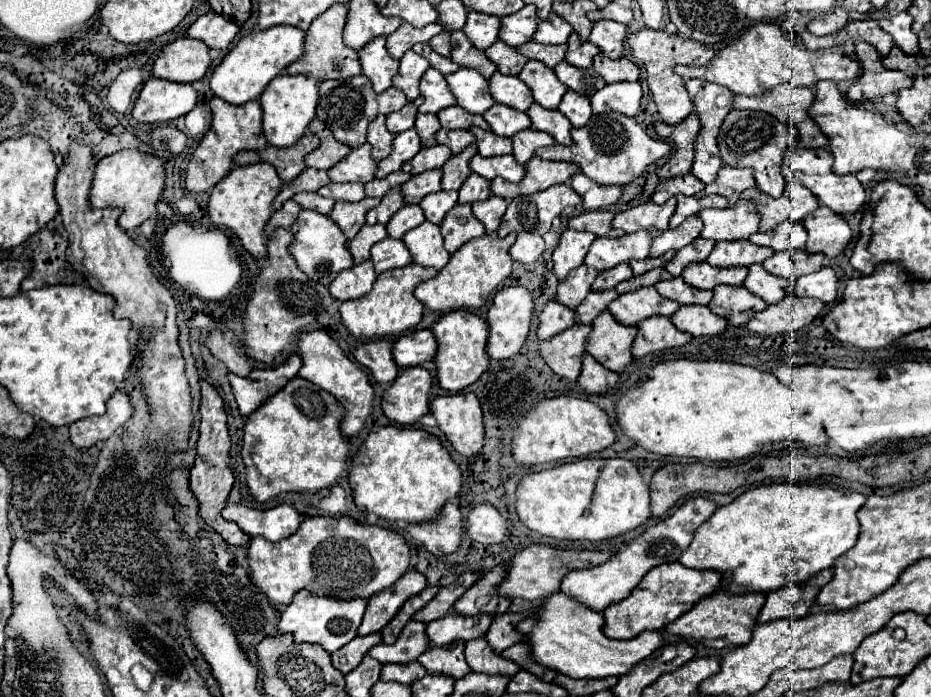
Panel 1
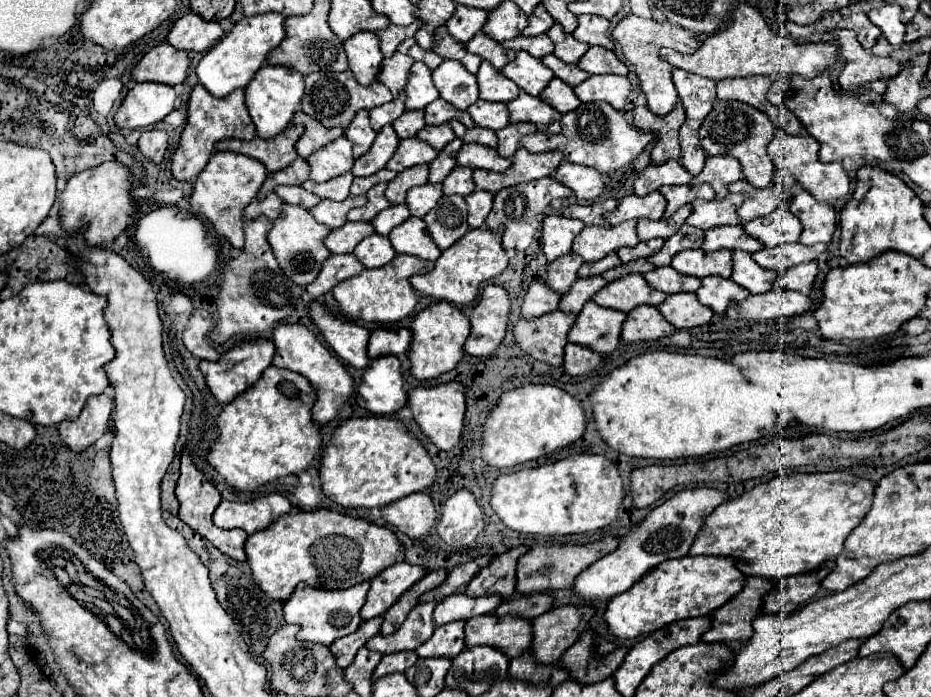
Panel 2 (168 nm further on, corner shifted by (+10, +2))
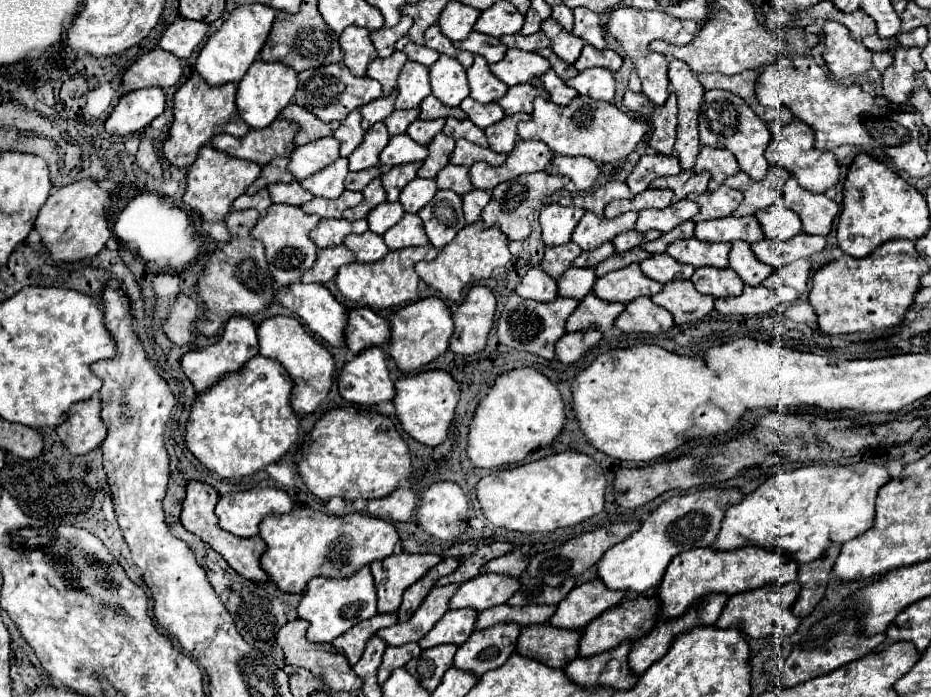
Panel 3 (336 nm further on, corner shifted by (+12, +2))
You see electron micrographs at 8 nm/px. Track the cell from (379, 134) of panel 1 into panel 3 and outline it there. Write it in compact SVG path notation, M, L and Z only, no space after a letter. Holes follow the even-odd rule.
M360 109L350 111L350 115L340 123L340 127L336 129L334 137L340 141L340 157L348 157L364 139L366 131L360 125L362 115Z

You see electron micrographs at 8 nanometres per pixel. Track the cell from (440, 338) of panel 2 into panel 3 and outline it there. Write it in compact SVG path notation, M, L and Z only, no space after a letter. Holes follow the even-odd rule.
M426 297L422 301L406 305L404 309L396 311L390 317L390 327L392 327L390 355L394 357L394 361L404 373L418 371L430 361L434 361L436 357L444 355L450 347L450 337L454 331L452 313L440 297Z

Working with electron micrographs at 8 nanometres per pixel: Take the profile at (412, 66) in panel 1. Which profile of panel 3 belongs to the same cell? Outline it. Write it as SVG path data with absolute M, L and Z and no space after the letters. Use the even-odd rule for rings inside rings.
M394 51L386 59L378 57L378 59L374 59L374 63L368 65L368 77L376 79L382 85L384 95L390 95L392 89L396 87L398 75L400 75L406 61L408 61L408 57L402 51Z

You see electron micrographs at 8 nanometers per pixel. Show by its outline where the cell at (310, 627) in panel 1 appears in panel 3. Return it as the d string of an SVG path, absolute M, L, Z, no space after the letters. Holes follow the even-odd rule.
M362 567L348 579L326 579L314 577L308 581L304 597L296 609L298 619L306 619L310 623L306 639L314 643L332 643L336 637L376 615L376 589L370 567Z

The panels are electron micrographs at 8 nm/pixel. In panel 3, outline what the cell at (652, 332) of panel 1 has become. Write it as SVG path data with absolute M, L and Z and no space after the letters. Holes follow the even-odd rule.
M638 297L638 299L634 299L632 303L628 303L626 309L624 309L624 313L616 319L616 327L618 327L620 331L624 331L624 333L664 333L664 331L668 331L672 325L674 325L672 315L670 315L666 309L654 305L648 297Z

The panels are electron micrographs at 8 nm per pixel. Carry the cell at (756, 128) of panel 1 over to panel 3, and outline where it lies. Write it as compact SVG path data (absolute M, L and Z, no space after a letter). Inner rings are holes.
M706 91L704 103L700 107L700 119L698 119L698 131L700 131L700 143L706 147L720 147L734 153L738 159L740 169L752 177L754 181L760 181L766 177L768 161L764 157L766 143L770 141L770 129L766 123L746 105L746 101L734 93L728 91Z

